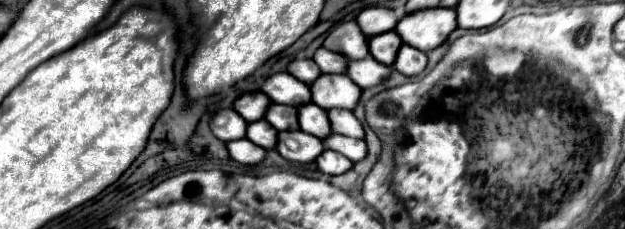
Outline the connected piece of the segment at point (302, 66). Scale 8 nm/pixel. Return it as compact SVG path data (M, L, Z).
M294 59L288 63L286 71L292 73L296 79L304 81L306 85L310 85L320 75L320 67L312 59Z

